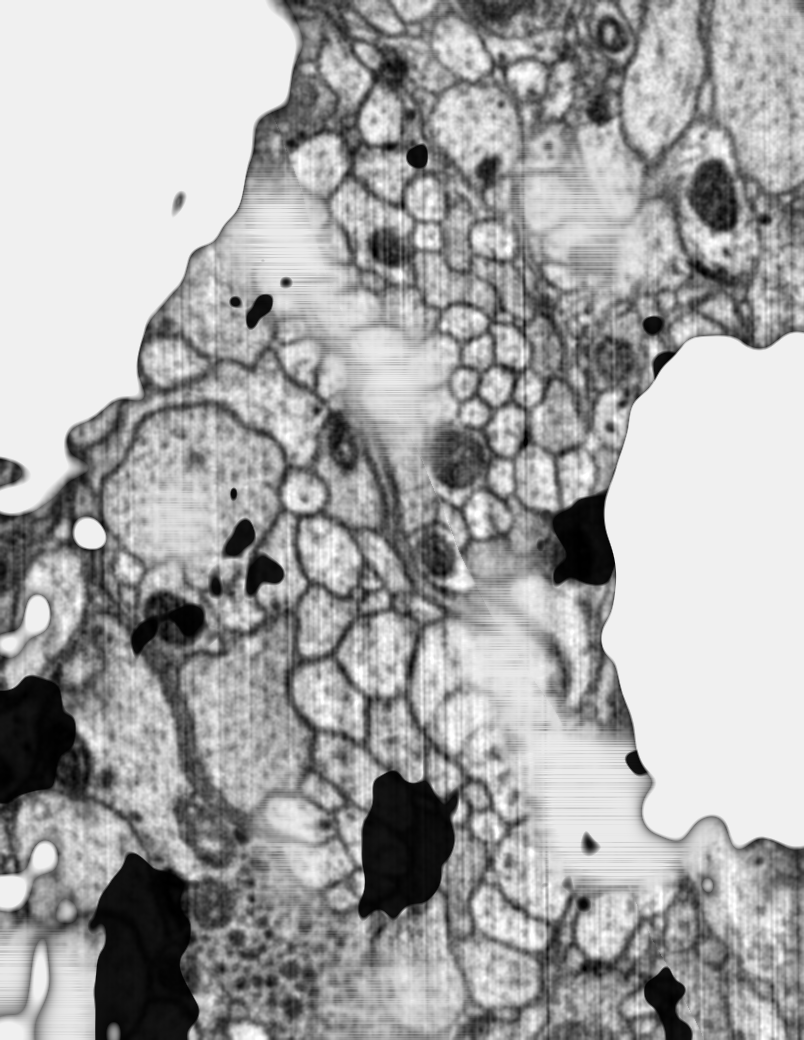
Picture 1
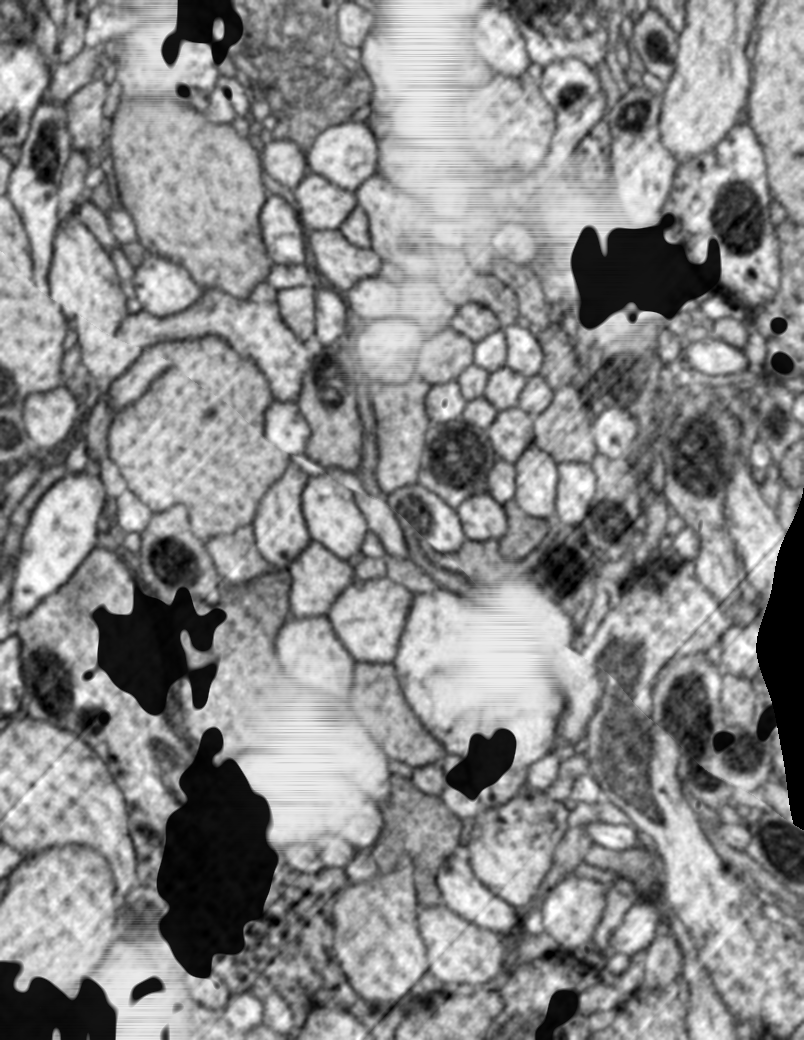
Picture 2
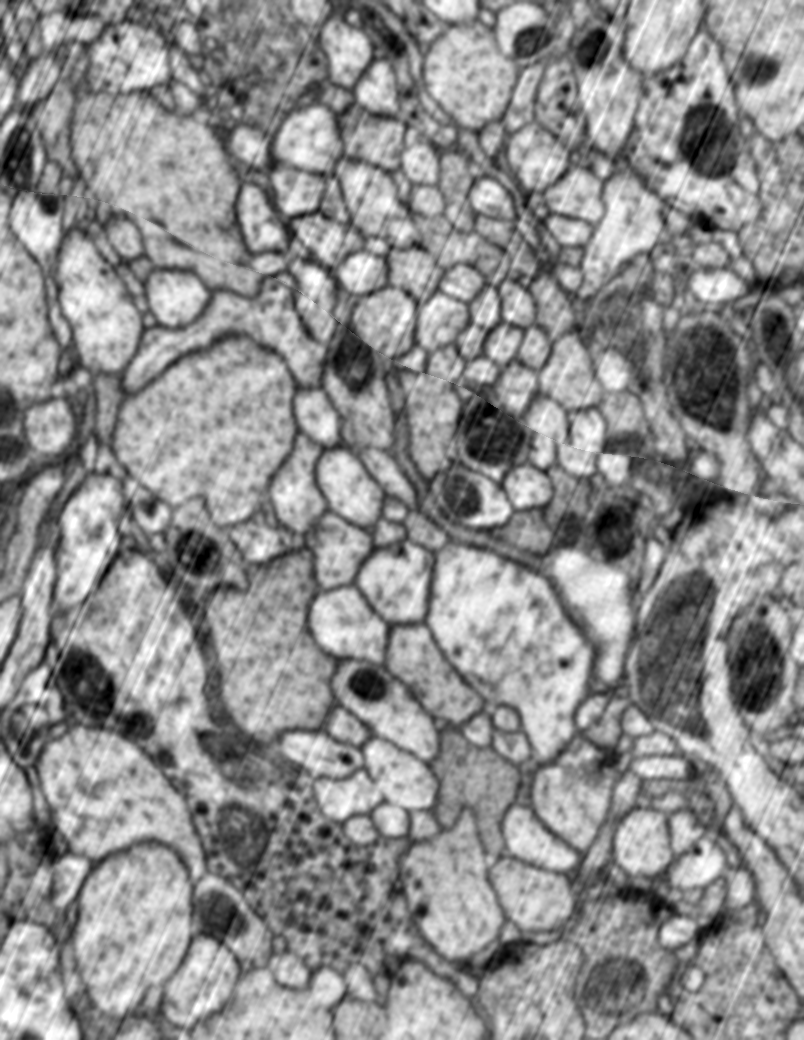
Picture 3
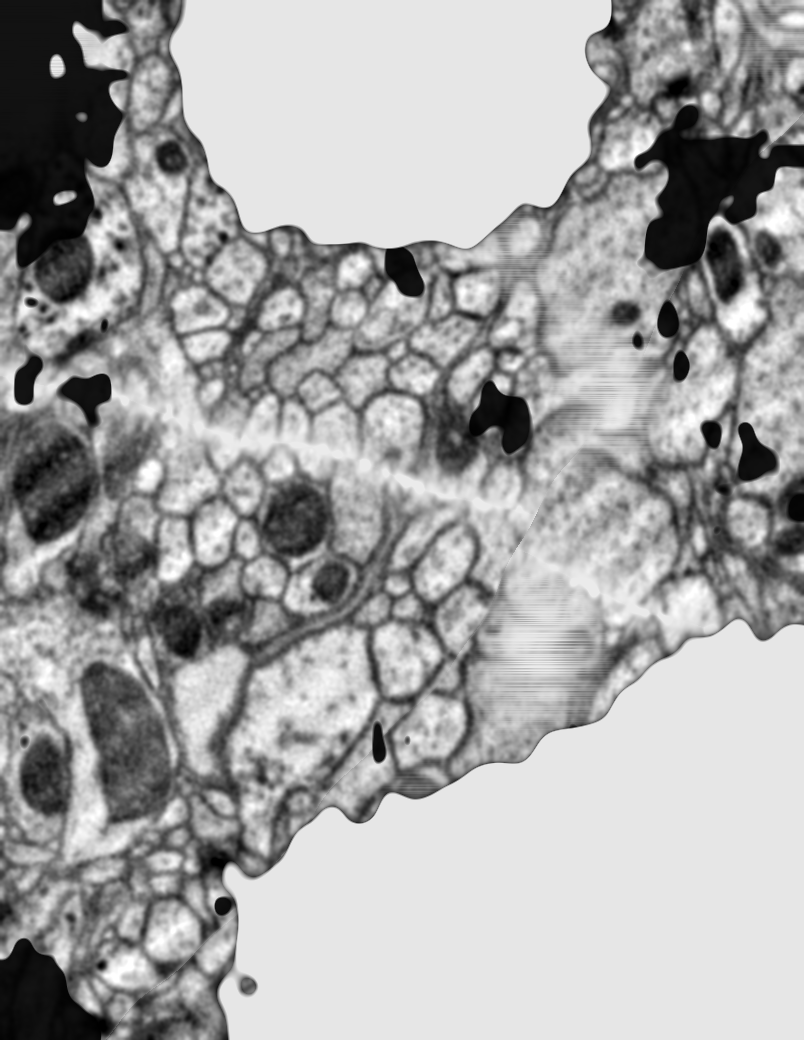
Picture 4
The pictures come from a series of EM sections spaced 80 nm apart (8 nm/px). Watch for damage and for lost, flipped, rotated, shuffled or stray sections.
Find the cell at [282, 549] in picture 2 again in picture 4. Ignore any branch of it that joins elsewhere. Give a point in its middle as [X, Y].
[499, 557]

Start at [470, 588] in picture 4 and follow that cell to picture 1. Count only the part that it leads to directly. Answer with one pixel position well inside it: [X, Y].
[323, 618]

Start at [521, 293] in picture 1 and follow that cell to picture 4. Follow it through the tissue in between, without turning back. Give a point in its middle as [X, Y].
[253, 371]

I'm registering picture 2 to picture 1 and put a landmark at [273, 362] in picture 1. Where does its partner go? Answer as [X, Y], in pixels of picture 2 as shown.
[273, 303]

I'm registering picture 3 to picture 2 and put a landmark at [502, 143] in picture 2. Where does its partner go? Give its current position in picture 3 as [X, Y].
[468, 100]

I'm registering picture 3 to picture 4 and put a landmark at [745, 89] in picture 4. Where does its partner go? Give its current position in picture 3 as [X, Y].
[14, 9]

